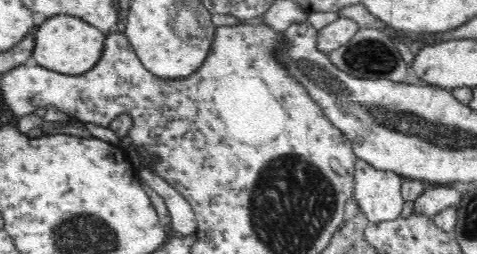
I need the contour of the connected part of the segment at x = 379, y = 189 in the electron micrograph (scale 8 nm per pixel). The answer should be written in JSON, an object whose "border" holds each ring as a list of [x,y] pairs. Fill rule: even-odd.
{"border":[[[357,159],[353,198],[368,221],[382,223],[402,218],[406,201],[400,189],[402,177],[394,171],[380,171]]]}

